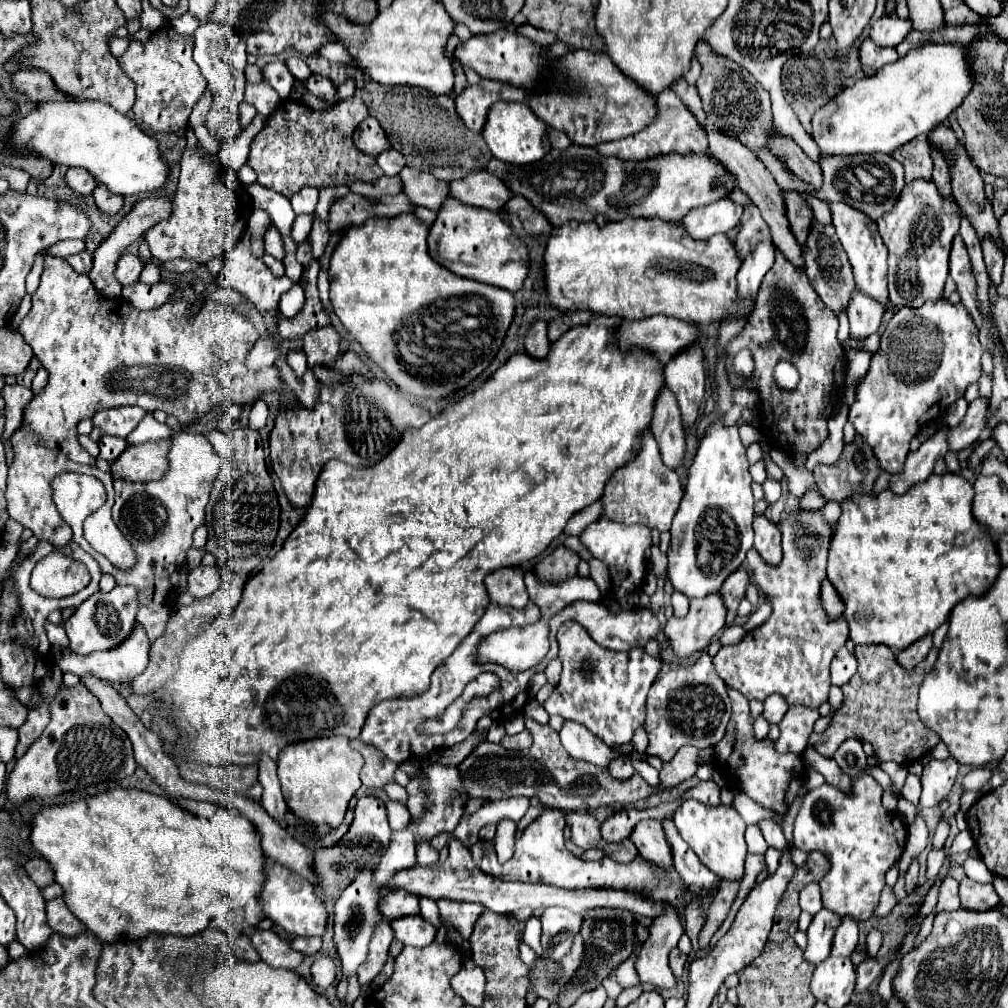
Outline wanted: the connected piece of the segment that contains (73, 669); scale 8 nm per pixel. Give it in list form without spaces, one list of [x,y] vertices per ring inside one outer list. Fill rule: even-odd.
[[[138,625],[138,627],[134,627],[134,631],[132,631],[132,635],[128,637],[128,641],[124,641],[122,645],[118,645],[118,647],[114,647],[114,649],[110,649],[110,651],[92,653],[92,655],[86,655],[86,657],[68,651],[68,653],[64,653],[64,655],[60,657],[58,667],[60,667],[62,673],[68,673],[68,671],[70,671],[70,673],[74,673],[74,675],[78,675],[78,677],[82,677],[82,675],[86,675],[86,673],[92,673],[92,675],[96,675],[96,677],[108,679],[110,683],[128,685],[134,677],[138,677],[138,675],[146,669],[146,665],[148,665],[148,649],[150,649],[150,641],[148,641],[144,629]]]

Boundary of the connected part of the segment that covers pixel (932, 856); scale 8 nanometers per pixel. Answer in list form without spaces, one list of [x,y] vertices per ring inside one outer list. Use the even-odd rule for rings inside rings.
[[[948,847],[932,849],[932,851],[928,853],[928,879],[930,879],[930,881],[938,875],[940,867],[942,867],[942,863],[944,863],[944,859],[946,859],[948,855],[950,855],[950,849],[948,849]]]

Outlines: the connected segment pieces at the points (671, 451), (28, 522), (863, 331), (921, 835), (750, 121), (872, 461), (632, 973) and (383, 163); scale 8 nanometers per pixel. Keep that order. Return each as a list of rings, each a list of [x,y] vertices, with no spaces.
[[[664,387],[658,397],[650,429],[658,441],[662,463],[670,469],[678,469],[686,453],[686,435],[680,421],[680,409],[668,387]]]
[[[16,431],[12,435],[12,447],[14,447],[14,463],[8,469],[8,491],[6,491],[6,501],[8,501],[8,515],[22,523],[24,527],[32,529],[34,537],[38,537],[40,541],[50,541],[56,547],[64,547],[68,545],[68,541],[72,539],[72,531],[68,531],[68,525],[62,521],[58,509],[52,503],[50,497],[50,481],[54,479],[54,475],[62,473],[62,471],[74,471],[74,473],[86,473],[86,475],[94,475],[94,477],[102,477],[102,483],[106,485],[106,509],[114,505],[114,489],[112,489],[112,477],[92,465],[78,465],[72,463],[70,459],[66,459],[66,455],[62,453],[54,453],[50,449],[40,447],[36,441],[38,437],[34,435],[26,435],[24,431]]]
[[[862,291],[852,293],[852,301],[848,307],[848,321],[850,321],[850,337],[854,341],[862,341],[878,331],[880,319],[884,315],[884,307],[878,301],[872,301]]]
[[[913,822],[908,826],[908,833],[905,849],[898,862],[898,877],[908,871],[912,860],[918,857],[929,843],[929,831],[925,822]]]
[[[698,41],[694,55],[698,63],[702,65],[702,73],[700,73],[696,87],[704,103],[704,111],[708,111],[706,113],[708,119],[714,121],[722,133],[736,137],[754,153],[760,147],[766,147],[768,127],[772,125],[770,95],[758,85],[758,81],[746,69],[742,69],[740,65],[734,65],[734,61],[714,55],[710,45],[706,45],[704,41]]]
[[[856,437],[852,445],[846,445],[840,459],[834,465],[818,465],[814,469],[816,487],[826,499],[844,501],[854,493],[872,491],[874,481],[882,473],[872,449]]]
[[[638,943],[636,949],[634,949],[634,953],[632,953],[632,957],[626,959],[626,961],[616,969],[616,981],[618,981],[618,985],[620,985],[622,989],[628,989],[628,987],[640,983],[640,981],[638,981],[638,975],[636,975],[636,969],[634,969],[634,959],[636,959],[640,947],[642,947],[642,943]]]
[[[388,149],[388,151],[380,153],[380,155],[376,157],[376,161],[378,161],[380,169],[384,171],[384,175],[390,175],[390,177],[398,175],[400,169],[406,165],[402,153],[398,153],[398,151],[394,151],[394,149]]]

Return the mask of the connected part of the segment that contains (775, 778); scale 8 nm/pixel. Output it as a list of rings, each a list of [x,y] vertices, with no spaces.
[[[730,689],[728,695],[732,701],[732,717],[724,739],[714,747],[716,751],[714,767],[726,769],[730,781],[738,783],[740,791],[744,791],[762,807],[772,809],[776,813],[786,813],[790,801],[796,799],[798,789],[802,787],[802,779],[806,777],[806,769],[802,763],[804,759],[794,753],[778,753],[770,739],[756,741],[752,737],[752,715],[748,709],[748,699],[734,689]]]

